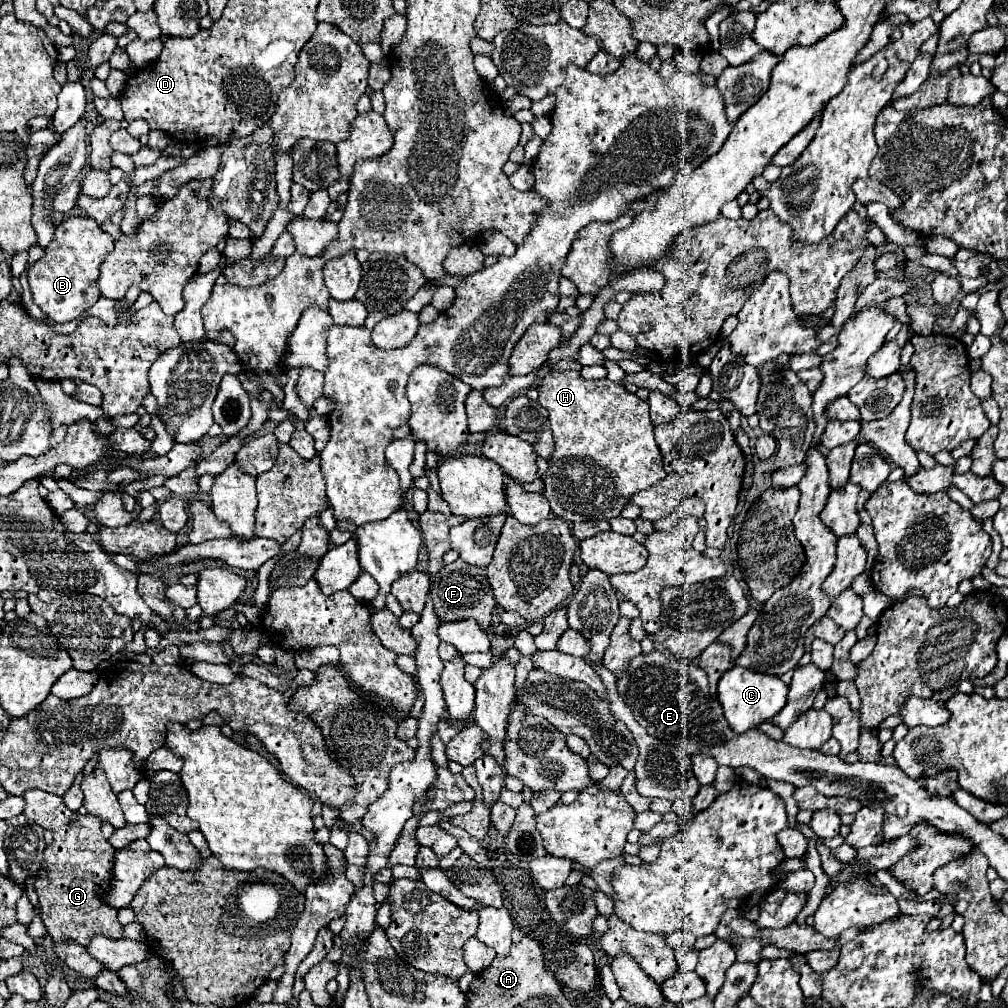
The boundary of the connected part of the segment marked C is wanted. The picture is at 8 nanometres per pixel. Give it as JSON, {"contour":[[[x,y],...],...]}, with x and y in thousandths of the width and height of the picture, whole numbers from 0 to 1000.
{"contour":[[[729,660],[713,674],[711,691],[713,691],[713,697],[717,699],[717,705],[725,723],[729,723],[731,727],[737,727],[741,723],[751,721],[753,717],[763,715],[767,709],[771,709],[779,701],[781,680],[775,676],[775,672],[751,668],[745,664],[735,664],[733,660]]]}

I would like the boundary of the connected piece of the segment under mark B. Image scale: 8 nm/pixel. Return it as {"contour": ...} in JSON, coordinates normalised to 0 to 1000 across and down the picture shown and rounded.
{"contour":[[[68,215],[59,221],[53,241],[49,241],[45,253],[27,269],[33,299],[39,303],[45,314],[53,316],[55,320],[64,320],[96,301],[100,295],[96,287],[96,271],[100,259],[104,259],[104,255],[112,249],[112,243],[114,237],[106,233],[90,215]]]}

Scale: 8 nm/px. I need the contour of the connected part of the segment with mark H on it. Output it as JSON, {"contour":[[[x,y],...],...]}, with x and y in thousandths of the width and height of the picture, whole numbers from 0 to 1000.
{"contour":[[[574,368],[543,370],[535,382],[535,400],[545,408],[547,428],[551,436],[551,449],[545,455],[545,469],[541,471],[541,487],[547,507],[564,517],[608,515],[624,499],[626,491],[646,483],[660,473],[656,447],[648,436],[648,420],[644,416],[644,400],[630,390],[622,390],[618,382],[604,376],[582,378]]]}

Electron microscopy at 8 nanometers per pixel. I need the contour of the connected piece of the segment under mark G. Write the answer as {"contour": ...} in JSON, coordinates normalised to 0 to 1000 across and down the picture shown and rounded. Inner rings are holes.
{"contour":[[[39,783],[25,785],[25,809],[35,813],[43,822],[53,824],[53,836],[45,842],[43,858],[47,868],[37,870],[35,882],[39,886],[41,910],[53,934],[76,934],[86,938],[94,928],[108,932],[122,930],[122,918],[116,914],[116,904],[100,894],[100,886],[108,882],[112,872],[114,842],[108,840],[100,828],[100,813],[92,809],[78,809],[61,795],[59,789]]]}

